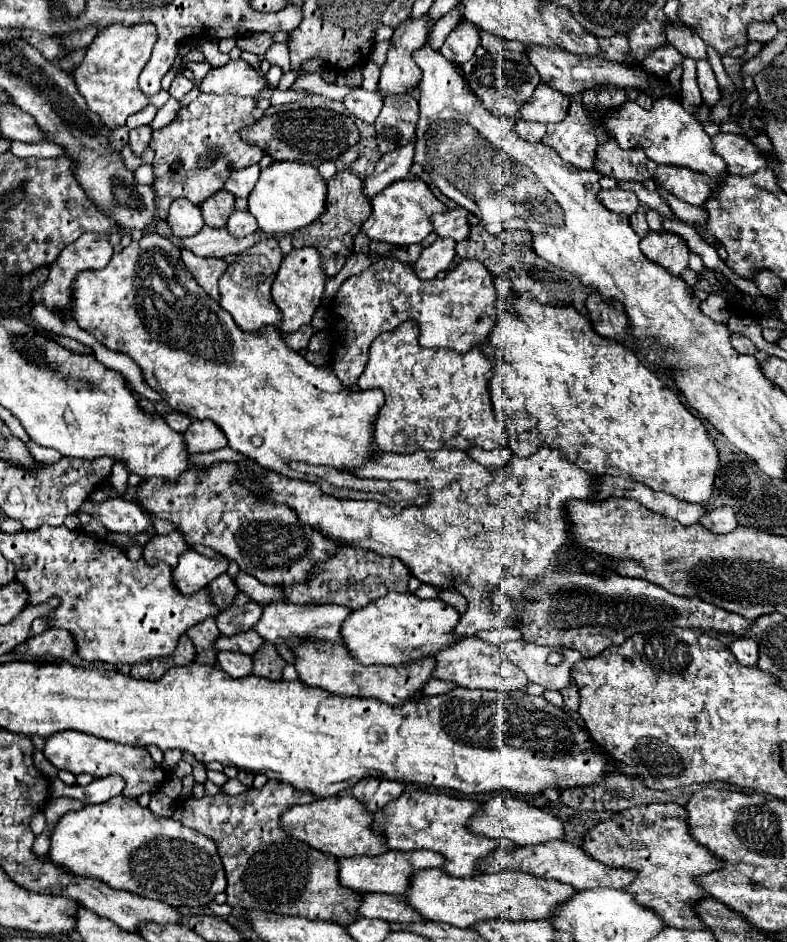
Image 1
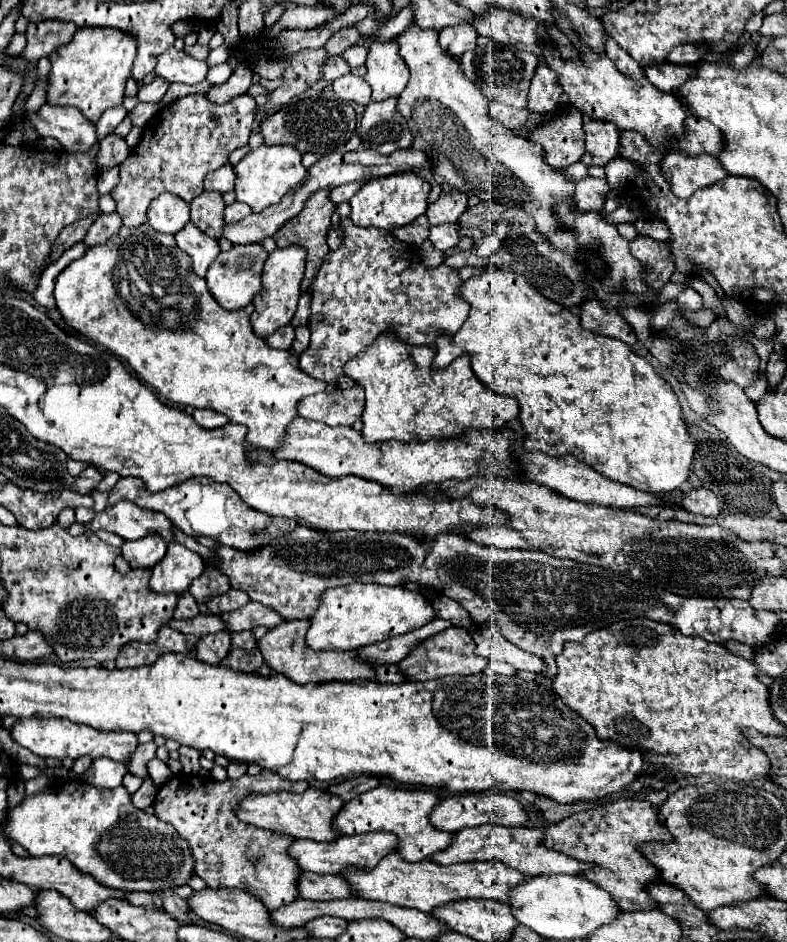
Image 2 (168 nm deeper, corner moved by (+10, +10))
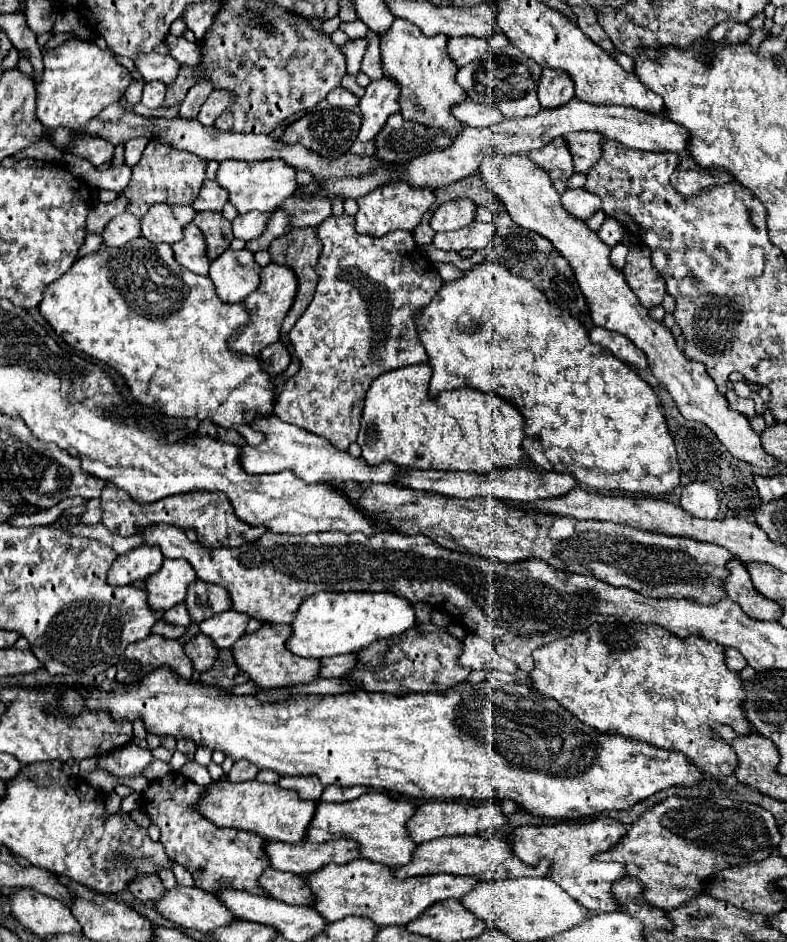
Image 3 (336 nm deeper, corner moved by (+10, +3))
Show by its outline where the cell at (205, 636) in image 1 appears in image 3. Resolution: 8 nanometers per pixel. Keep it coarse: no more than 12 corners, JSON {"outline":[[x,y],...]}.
{"outline":[[184,603],[168,609],[162,619],[172,625],[192,623]]}

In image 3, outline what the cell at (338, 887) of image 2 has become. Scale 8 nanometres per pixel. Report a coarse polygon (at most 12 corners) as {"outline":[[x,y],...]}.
{"outline":[[266,867],[258,885],[290,905],[312,905],[306,879]]}

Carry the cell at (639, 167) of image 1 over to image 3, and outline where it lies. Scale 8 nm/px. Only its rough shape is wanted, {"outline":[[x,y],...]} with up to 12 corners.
{"outline":[[568,133],[576,173],[602,155],[598,133]]}

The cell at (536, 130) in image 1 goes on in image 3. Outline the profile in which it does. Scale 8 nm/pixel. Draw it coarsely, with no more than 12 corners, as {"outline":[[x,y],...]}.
{"outline":[[464,99],[450,113],[466,127],[504,119],[492,105]]}

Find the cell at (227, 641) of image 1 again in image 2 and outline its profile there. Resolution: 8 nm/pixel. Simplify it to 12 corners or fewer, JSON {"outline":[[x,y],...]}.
{"outline":[[220,616],[172,620],[170,626],[182,634],[202,638],[206,634],[228,632]]}

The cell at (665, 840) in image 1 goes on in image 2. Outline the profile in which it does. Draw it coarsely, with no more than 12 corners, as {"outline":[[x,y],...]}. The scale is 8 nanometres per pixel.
{"outline":[[610,800],[552,824],[548,848],[594,862],[584,878],[622,912],[656,910],[670,842],[648,800]]}

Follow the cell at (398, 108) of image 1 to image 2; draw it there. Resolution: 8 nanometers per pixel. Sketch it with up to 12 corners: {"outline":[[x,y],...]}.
{"outline":[[398,98],[370,102],[360,122],[366,148],[392,154],[412,146]]}

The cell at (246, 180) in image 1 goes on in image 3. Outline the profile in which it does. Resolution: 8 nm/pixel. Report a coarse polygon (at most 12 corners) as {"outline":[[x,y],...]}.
{"outline":[[206,179],[192,207],[220,213],[226,201],[226,189]]}

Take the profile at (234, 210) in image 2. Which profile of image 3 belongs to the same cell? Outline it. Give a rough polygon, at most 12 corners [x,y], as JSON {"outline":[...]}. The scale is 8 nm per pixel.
{"outline":[[250,211],[232,221],[234,237],[258,239],[270,213]]}

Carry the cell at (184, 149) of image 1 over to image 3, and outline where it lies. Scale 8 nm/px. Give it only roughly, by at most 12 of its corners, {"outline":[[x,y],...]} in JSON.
{"outline":[[148,141],[122,193],[128,213],[192,205],[206,161]]}

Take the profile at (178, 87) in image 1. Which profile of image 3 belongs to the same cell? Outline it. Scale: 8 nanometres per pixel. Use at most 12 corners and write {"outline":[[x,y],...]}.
{"outline":[[162,81],[144,85],[142,103],[150,109],[162,105],[166,85]]}

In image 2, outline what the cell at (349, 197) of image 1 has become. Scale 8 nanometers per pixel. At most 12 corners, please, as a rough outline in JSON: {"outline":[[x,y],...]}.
{"outline":[[330,188],[314,192],[274,240],[308,250],[302,290],[312,284],[330,248],[326,234],[336,204]]}

